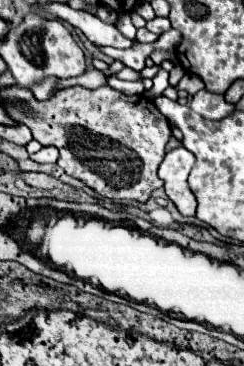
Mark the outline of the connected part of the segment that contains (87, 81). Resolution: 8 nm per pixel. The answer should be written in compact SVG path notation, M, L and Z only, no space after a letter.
M88 69L84 75L70 79L70 87L72 87L72 85L82 85L82 87L92 87L92 89L96 89L96 87L104 85L106 81L108 81L108 79L106 79L100 71L96 71L96 69Z

